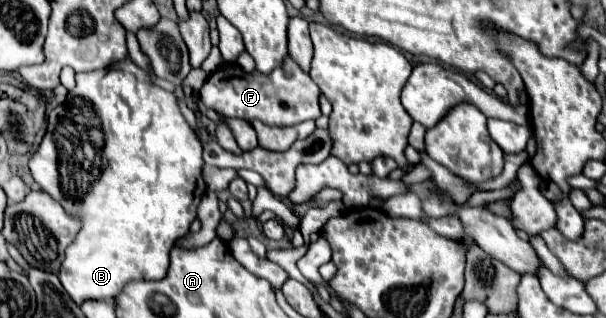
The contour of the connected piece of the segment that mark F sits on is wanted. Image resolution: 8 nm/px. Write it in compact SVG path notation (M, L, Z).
M290 57L270 75L262 75L258 71L248 75L236 63L224 63L206 79L204 87L200 89L200 101L206 107L220 111L226 117L244 121L258 119L264 125L298 125L308 119L316 121L322 115L318 95L318 85Z

